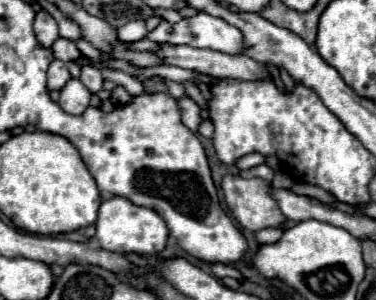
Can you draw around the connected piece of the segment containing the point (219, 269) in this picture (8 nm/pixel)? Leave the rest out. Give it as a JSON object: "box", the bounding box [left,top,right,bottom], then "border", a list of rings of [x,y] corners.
{"box":[210,264,244,282],"border":[[[210,264],[210,268],[212,268],[212,272],[214,272],[216,278],[230,276],[230,278],[236,278],[238,282],[244,282],[244,276],[242,276],[238,270],[234,270],[234,268],[228,268],[228,266],[224,266],[224,264]]]}

